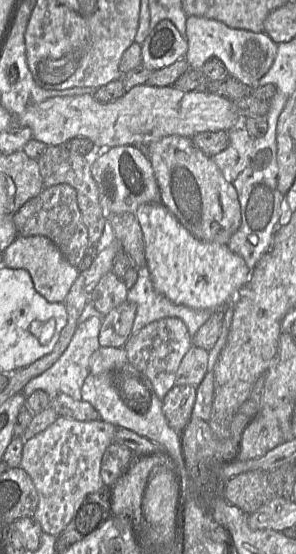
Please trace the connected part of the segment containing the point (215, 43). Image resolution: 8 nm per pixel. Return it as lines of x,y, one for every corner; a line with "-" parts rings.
196,16
187,17
185,37
188,50
184,59
190,68
200,69
210,59
219,59
228,75
254,87
258,87
258,81
271,68
278,48
278,44
264,32
233,29
220,21

